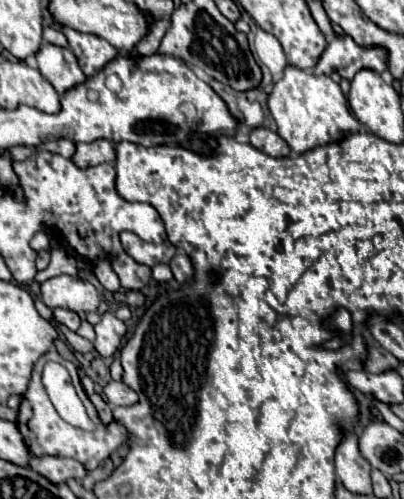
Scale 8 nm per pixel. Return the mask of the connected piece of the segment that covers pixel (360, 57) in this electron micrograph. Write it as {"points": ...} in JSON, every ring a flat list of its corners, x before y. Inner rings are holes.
{"points":[[348,35,344,39,332,39,314,67,314,75,330,75,332,69,348,81,360,69,382,73,386,71,386,53,380,47,358,47]]}

